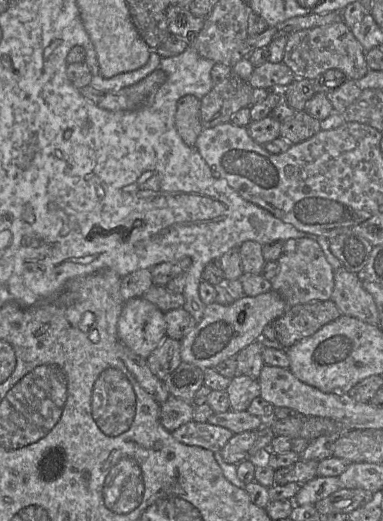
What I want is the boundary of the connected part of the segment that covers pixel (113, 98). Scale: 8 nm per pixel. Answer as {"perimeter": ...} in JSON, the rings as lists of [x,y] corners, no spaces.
{"perimeter":[[[158,68],[137,84],[122,90],[100,90],[88,85],[79,89],[79,92],[98,107],[109,111],[136,111],[151,103],[166,79],[166,73]]]}

